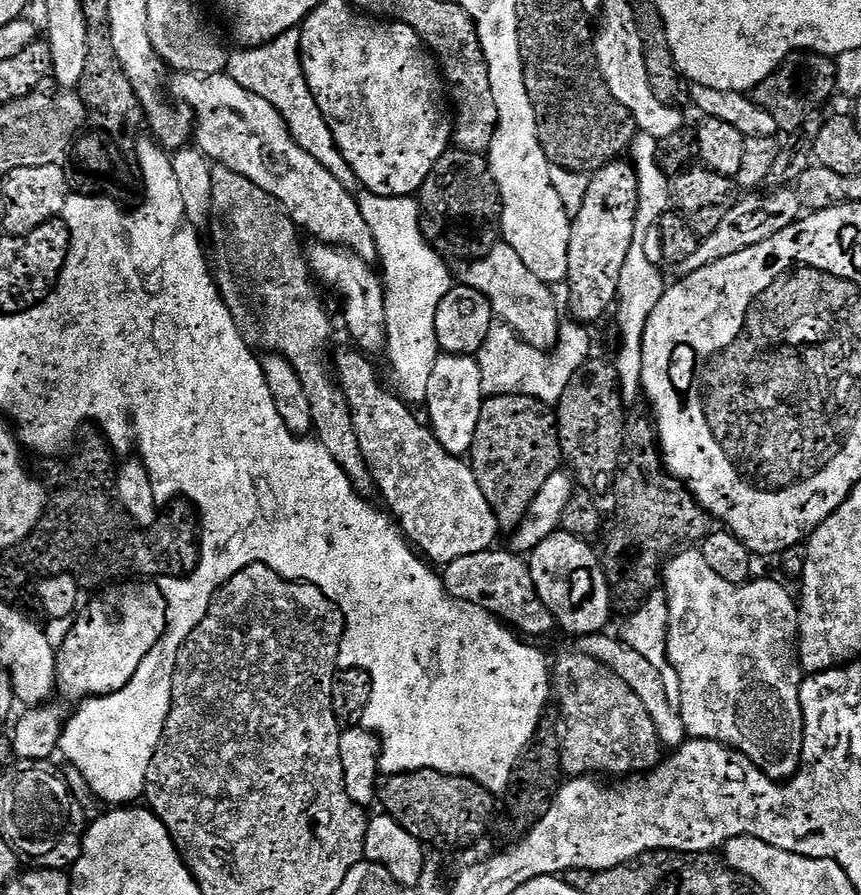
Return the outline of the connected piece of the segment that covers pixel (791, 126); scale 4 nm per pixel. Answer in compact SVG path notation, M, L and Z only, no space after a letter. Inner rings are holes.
M793 54L780 63L750 96L762 110L774 118L779 131L800 132L819 104L824 104L832 95L837 95L836 60L819 54Z

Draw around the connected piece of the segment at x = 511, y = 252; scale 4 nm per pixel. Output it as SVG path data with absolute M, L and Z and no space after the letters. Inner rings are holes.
M499 242L485 256L465 264L468 265L458 272L459 283L486 294L492 303L493 313L503 323L509 324L523 340L535 348L552 350L557 347L562 319L560 308L552 297L553 289L543 284L538 274L526 266L514 246Z

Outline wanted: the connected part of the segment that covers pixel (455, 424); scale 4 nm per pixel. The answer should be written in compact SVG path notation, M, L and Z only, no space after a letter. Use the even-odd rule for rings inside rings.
M441 354L436 359L434 370L430 370L430 386L426 401L429 416L427 419L440 445L450 455L463 457L471 453L474 430L478 430L478 414L482 414L485 399L482 390L482 370L476 356Z

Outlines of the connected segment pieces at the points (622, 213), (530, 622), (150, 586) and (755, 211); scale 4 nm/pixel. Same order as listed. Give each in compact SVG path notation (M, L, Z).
M619 158L591 173L582 208L572 216L571 262L566 289L572 295L577 321L600 320L617 303L619 279L635 238L635 216L639 208L639 178L627 159Z
M511 550L496 551L466 554L466 558L454 558L454 562L443 565L442 579L449 596L456 600L469 600L479 608L485 608L521 633L526 632L524 634L530 638L544 636L551 628L555 629L556 615L544 605L544 599L536 589L529 561Z
M140 578L116 582L81 607L74 628L58 649L58 680L70 699L80 702L87 696L105 693L105 689L122 690L134 678L146 654L154 650L168 629L170 607L156 584Z
M780 188L777 193L770 196L761 197L761 193L752 192L744 197L728 214L720 226L714 232L703 237L696 245L693 254L684 259L680 265L677 265L679 275L688 275L704 269L706 265L721 261L722 258L732 254L741 253L742 250L750 246L756 246L759 242L768 241L774 234L781 233L782 230L788 229L797 220L801 219L804 212L803 204L800 203L799 193L795 190L786 190L790 188Z

